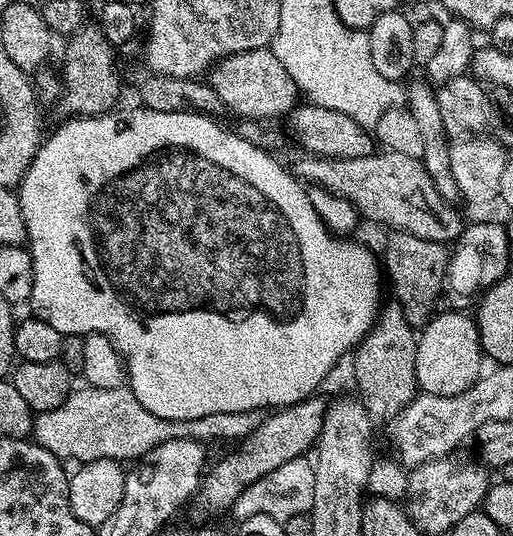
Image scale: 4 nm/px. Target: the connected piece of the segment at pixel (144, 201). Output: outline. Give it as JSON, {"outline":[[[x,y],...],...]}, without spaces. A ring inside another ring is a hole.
{"outline":[[[141,105],[135,106],[134,111],[121,111],[114,109],[104,115],[83,115],[80,117],[69,117],[64,120],[58,131],[53,131],[44,136],[41,148],[35,153],[35,161],[27,169],[19,188],[19,198],[21,201],[21,212],[25,218],[25,234],[27,236],[27,250],[33,259],[33,298],[31,300],[32,314],[38,319],[47,321],[51,329],[59,329],[62,336],[66,335],[105,335],[117,347],[117,352],[125,360],[125,370],[127,372],[127,386],[133,391],[139,403],[147,411],[157,417],[165,419],[191,419],[205,417],[211,413],[231,413],[232,411],[259,411],[262,409],[278,409],[297,403],[301,399],[312,396],[317,386],[329,375],[329,370],[346,355],[350,349],[356,348],[357,344],[369,328],[372,327],[374,319],[377,317],[381,299],[381,283],[383,287],[383,271],[379,266],[379,259],[372,255],[361,243],[352,243],[354,240],[349,237],[334,235],[326,227],[319,213],[309,200],[308,190],[299,182],[292,170],[284,167],[277,159],[272,159],[268,155],[265,147],[257,147],[251,141],[247,141],[236,130],[228,131],[225,127],[220,127],[216,123],[216,118],[208,114],[194,113],[191,110],[177,112],[155,112],[146,110]]]}

